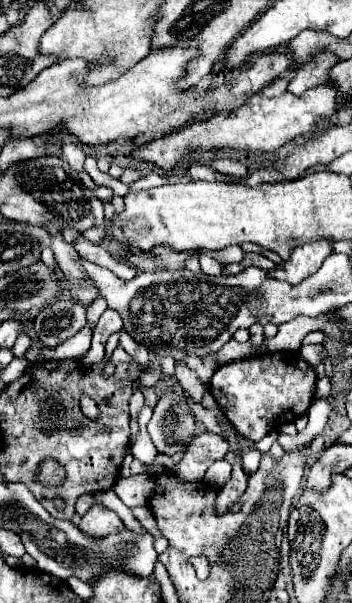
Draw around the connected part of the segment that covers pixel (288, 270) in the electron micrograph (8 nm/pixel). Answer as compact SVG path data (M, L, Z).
M321 239L315 243L305 243L301 247L295 247L291 257L283 263L279 263L275 269L269 271L269 277L275 277L279 281L287 281L289 285L297 285L311 273L319 269L319 265L333 253L331 241Z

